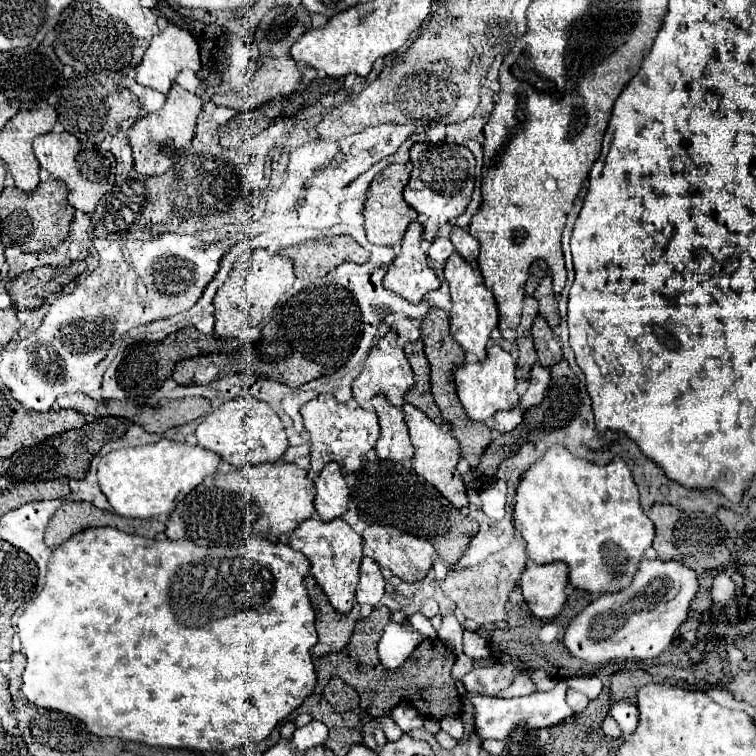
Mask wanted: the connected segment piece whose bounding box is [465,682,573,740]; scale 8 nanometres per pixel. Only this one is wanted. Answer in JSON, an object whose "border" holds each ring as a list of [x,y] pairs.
{"border":[[[559,682],[553,690],[549,692],[533,692],[527,696],[515,696],[515,698],[491,698],[483,694],[473,694],[467,692],[465,698],[473,704],[475,710],[475,732],[483,740],[507,740],[515,730],[537,730],[537,728],[547,728],[563,722],[567,716],[573,714],[573,710],[565,702],[565,692],[567,686],[565,682]]]}

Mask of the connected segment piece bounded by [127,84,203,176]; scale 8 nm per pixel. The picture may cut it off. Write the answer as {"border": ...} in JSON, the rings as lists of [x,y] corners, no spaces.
{"border":[[[173,84],[161,110],[135,120],[135,124],[129,128],[127,136],[129,136],[129,144],[133,148],[135,170],[139,174],[157,176],[157,174],[163,174],[167,168],[171,168],[175,158],[183,150],[187,150],[191,144],[195,120],[197,120],[197,114],[201,112],[201,106],[203,106],[201,98],[183,90],[179,84]]]}

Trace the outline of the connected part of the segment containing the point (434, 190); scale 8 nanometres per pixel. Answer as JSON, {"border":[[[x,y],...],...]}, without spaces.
{"border":[[[419,142],[411,146],[411,164],[413,164],[413,170],[403,190],[403,198],[407,200],[409,206],[413,206],[419,214],[427,218],[423,238],[433,240],[437,228],[449,222],[451,218],[463,214],[467,204],[471,202],[471,192],[473,192],[471,172],[475,168],[475,158],[469,152],[469,148],[459,144]]]}

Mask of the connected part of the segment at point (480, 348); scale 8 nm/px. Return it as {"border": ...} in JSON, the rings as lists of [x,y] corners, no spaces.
{"border":[[[453,254],[445,264],[445,278],[451,288],[451,336],[463,346],[465,352],[473,352],[479,360],[485,360],[485,346],[491,330],[497,326],[497,306],[491,290],[483,284],[483,276],[459,254]]]}

